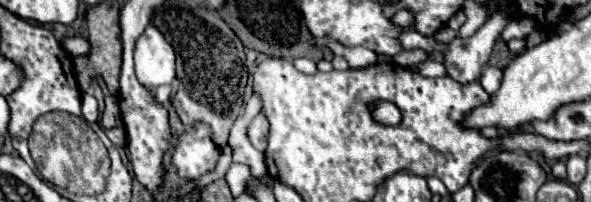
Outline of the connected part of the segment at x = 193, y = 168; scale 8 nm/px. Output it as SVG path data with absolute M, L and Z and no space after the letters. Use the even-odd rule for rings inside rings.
M198 124L180 138L172 162L178 168L180 176L194 180L214 170L218 156L220 156L220 148L212 142L210 130L204 124Z

